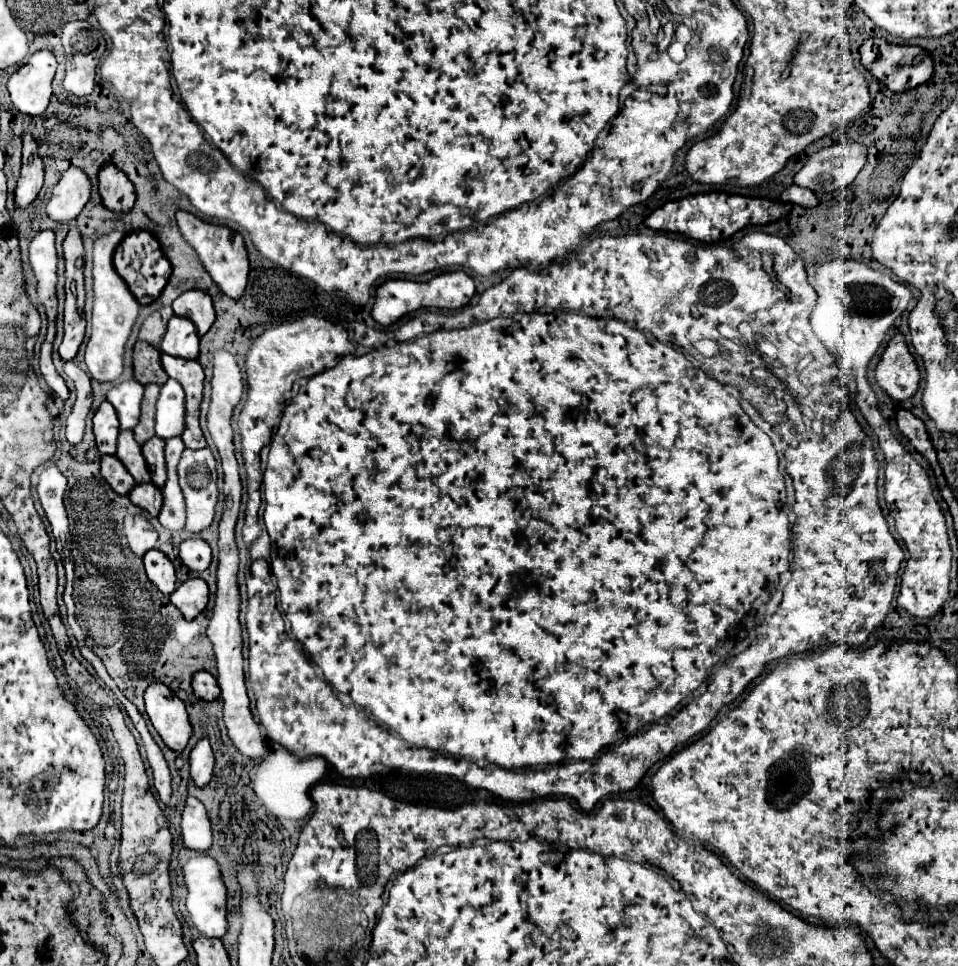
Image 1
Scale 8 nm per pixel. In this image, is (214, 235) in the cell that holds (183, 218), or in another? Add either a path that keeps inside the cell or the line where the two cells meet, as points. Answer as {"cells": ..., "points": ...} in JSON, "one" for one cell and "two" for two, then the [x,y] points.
{"cells":"one","points":[[210,231]]}

